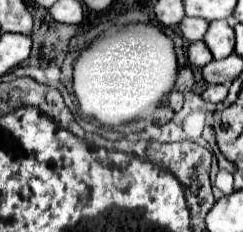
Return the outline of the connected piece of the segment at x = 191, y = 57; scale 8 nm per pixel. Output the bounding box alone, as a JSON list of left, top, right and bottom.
[188,41,212,67]

